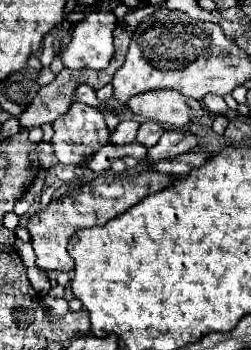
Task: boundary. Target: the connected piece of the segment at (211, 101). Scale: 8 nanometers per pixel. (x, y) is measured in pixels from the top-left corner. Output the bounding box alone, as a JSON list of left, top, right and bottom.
[203,94,227,114]

